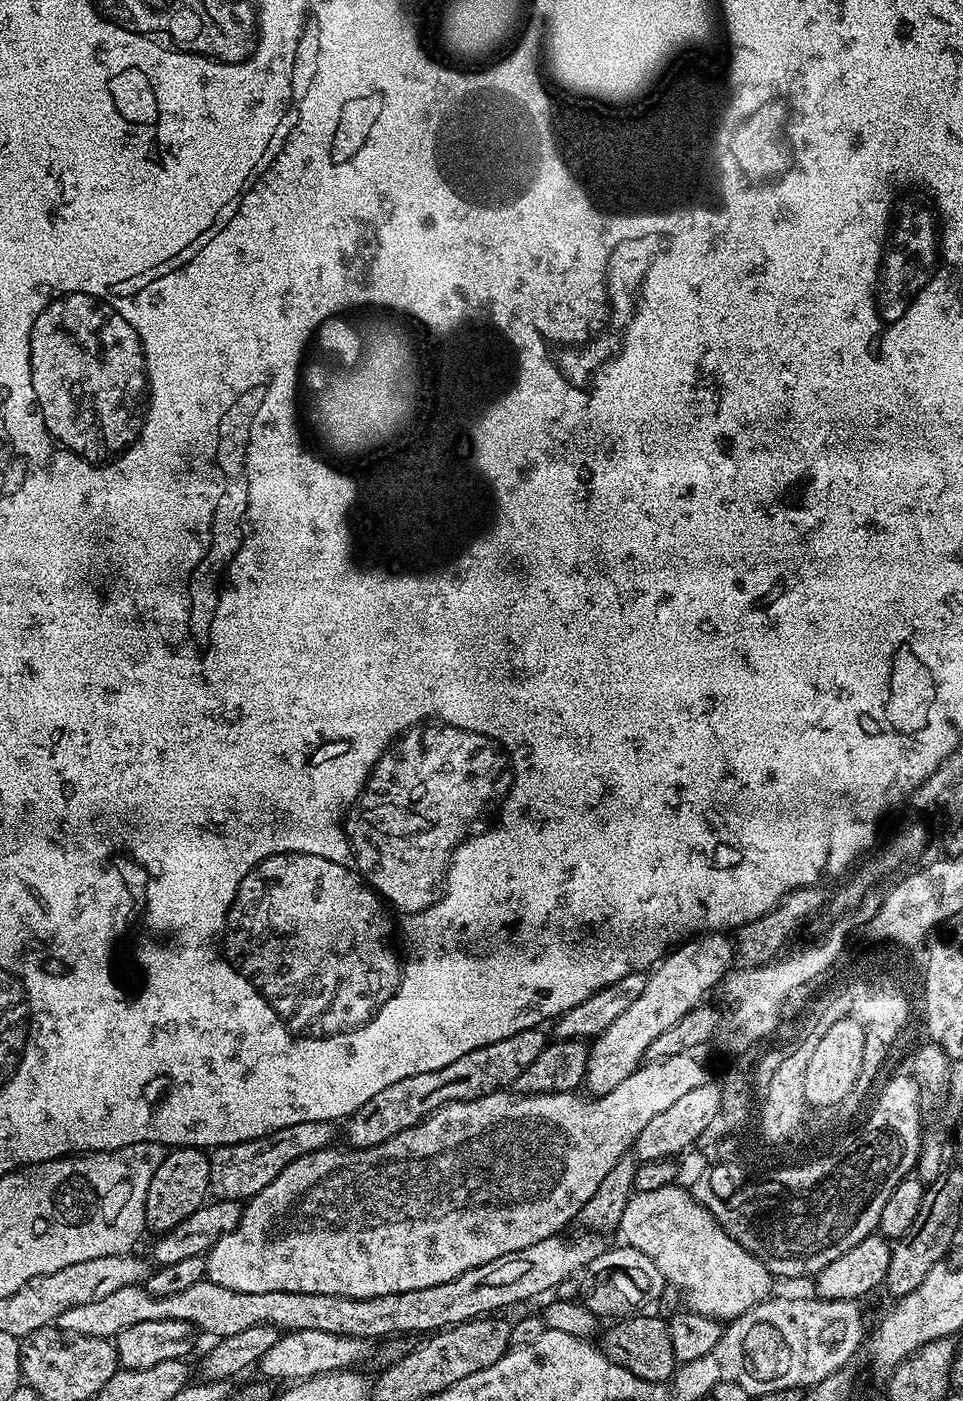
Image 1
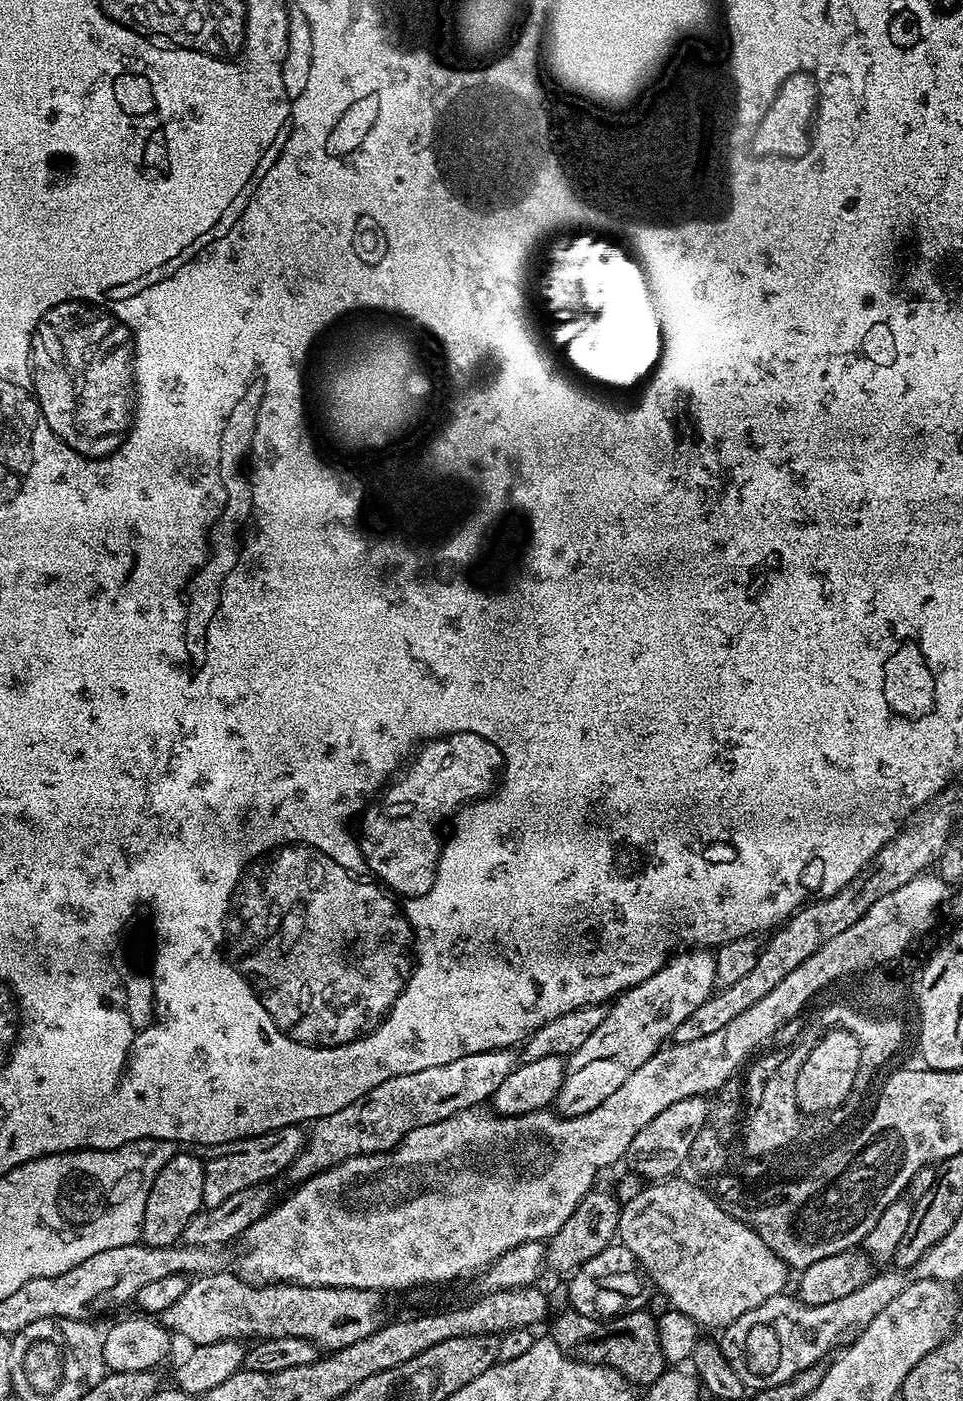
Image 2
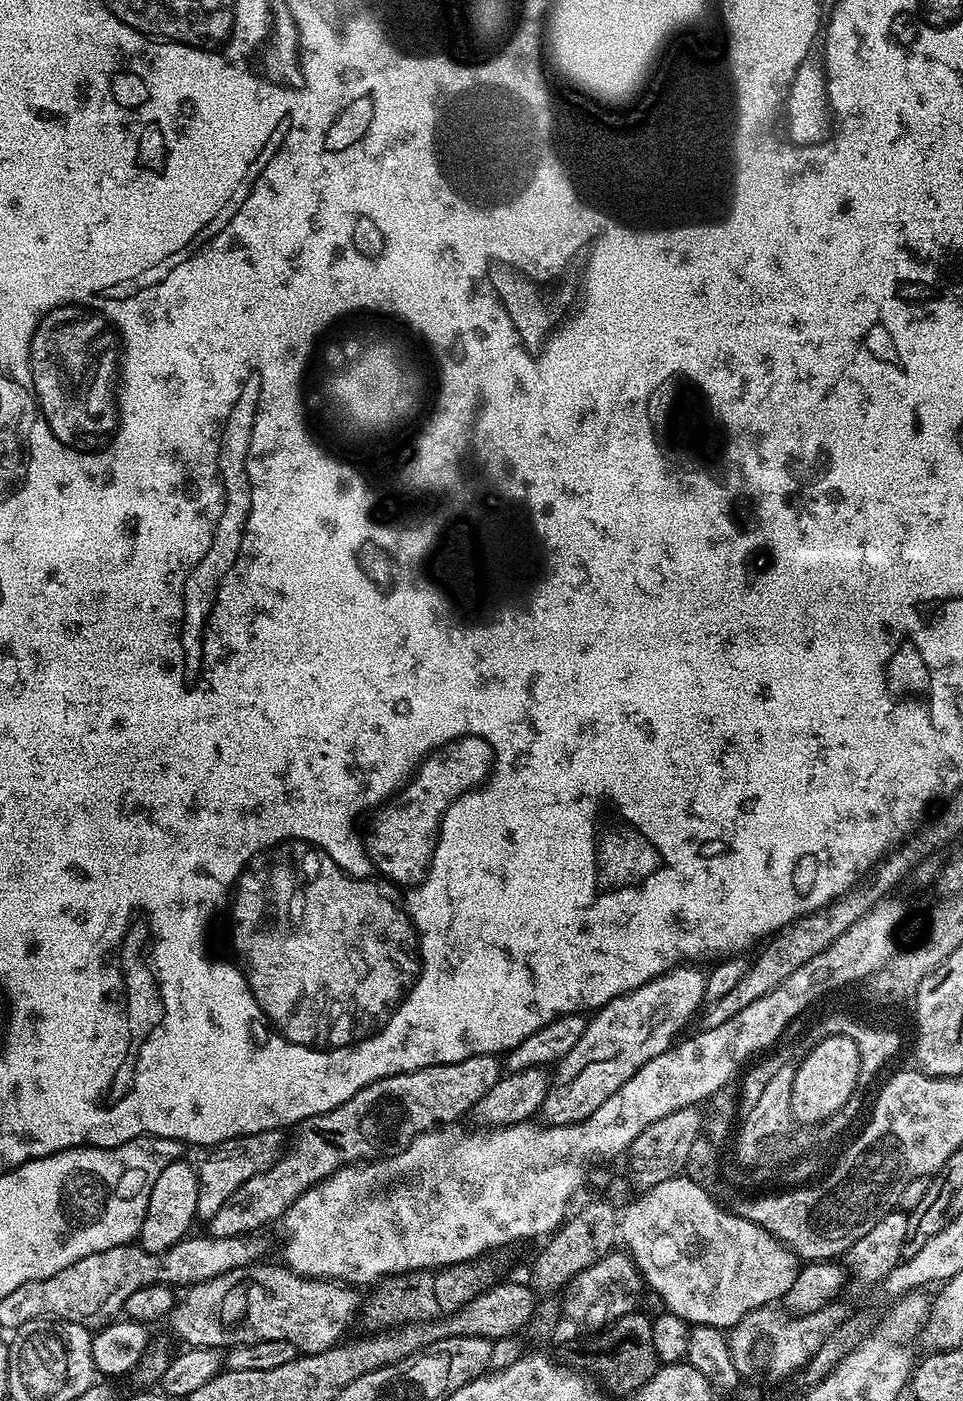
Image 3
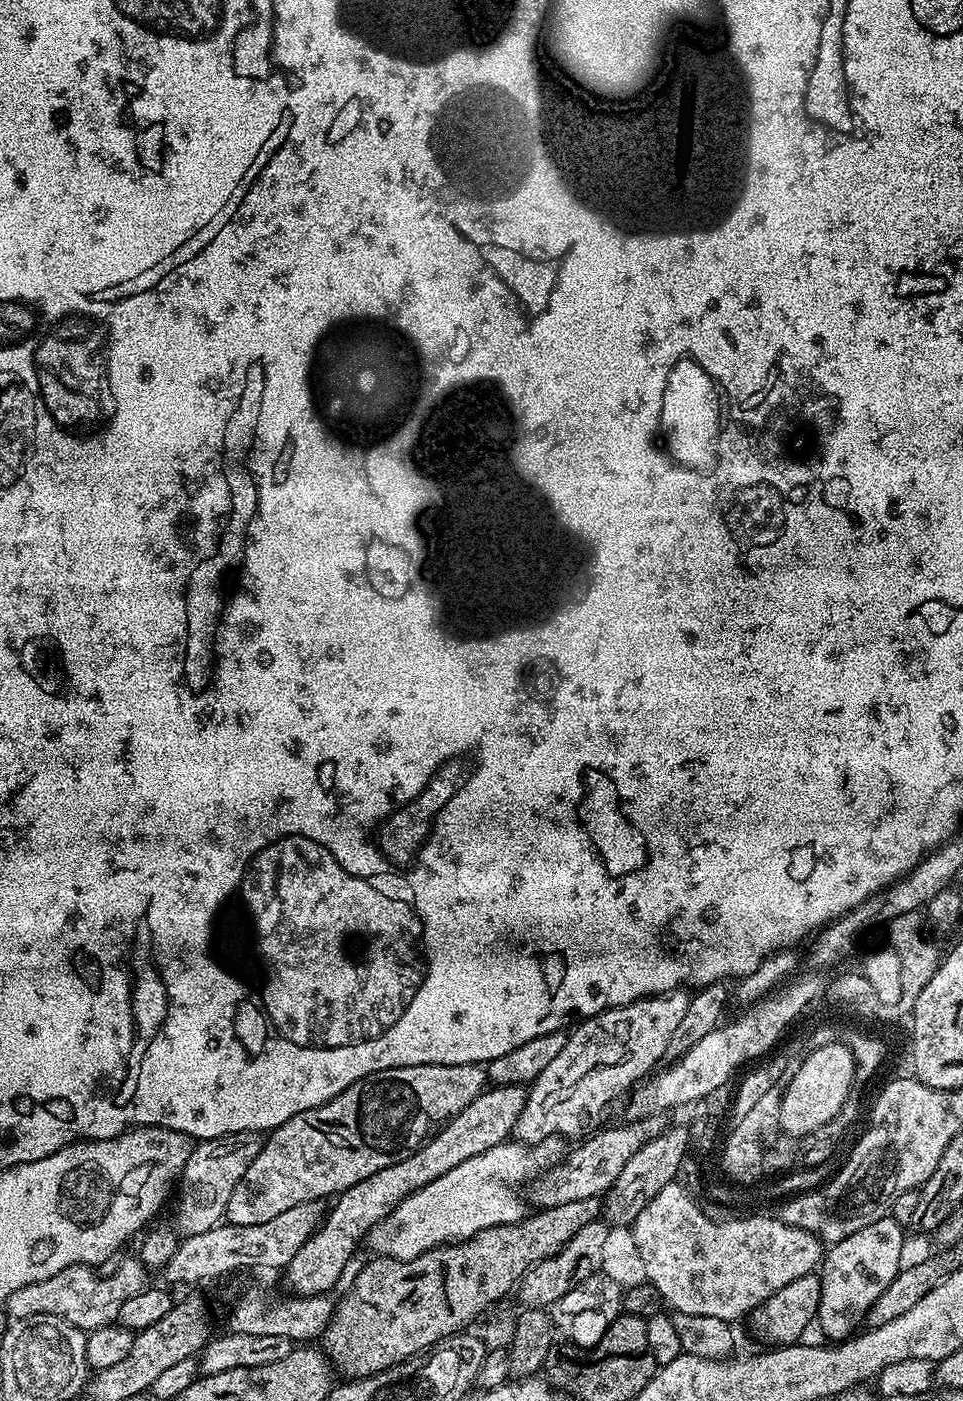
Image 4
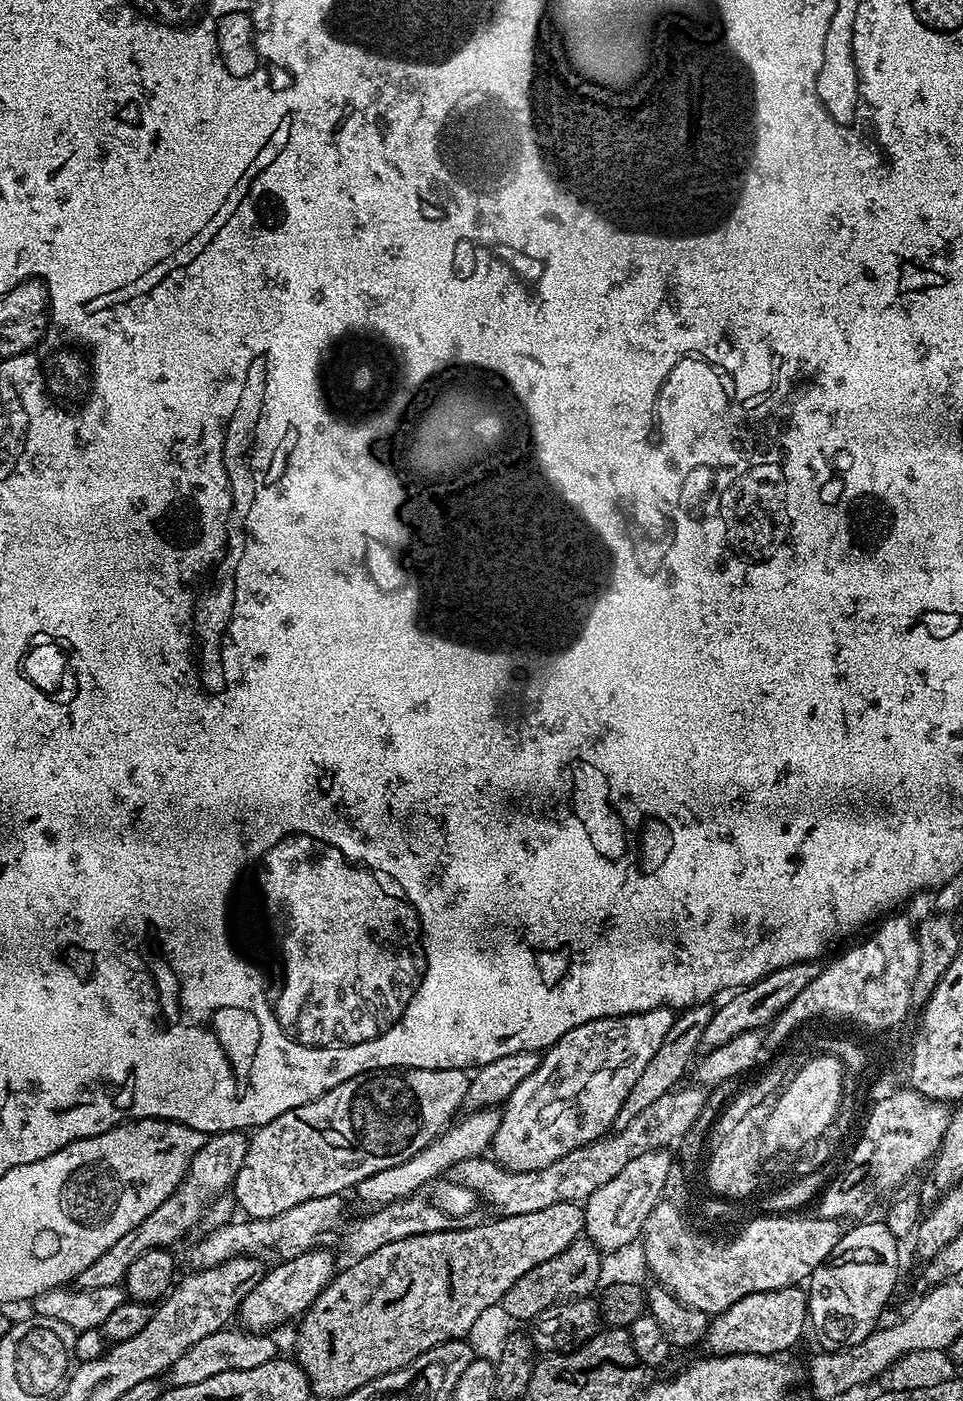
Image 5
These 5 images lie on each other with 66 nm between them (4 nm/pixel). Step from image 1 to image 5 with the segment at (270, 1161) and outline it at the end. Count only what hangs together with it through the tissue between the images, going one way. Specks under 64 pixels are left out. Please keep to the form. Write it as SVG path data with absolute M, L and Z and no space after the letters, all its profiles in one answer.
M243 1131L238 1132L217 1132L209 1135L204 1144L194 1154L192 1164L188 1168L188 1175L184 1177L176 1193L173 1194L158 1210L154 1210L134 1230L129 1230L127 1234L122 1234L106 1254L98 1254L90 1266L86 1266L78 1275L74 1277L75 1287L101 1288L102 1286L117 1286L123 1281L130 1266L142 1254L146 1254L151 1248L161 1246L172 1246L179 1236L184 1236L192 1228L192 1223L204 1212L204 1207L208 1204L208 1196L216 1196L219 1192L224 1192L233 1187L238 1170L242 1162L246 1159L248 1149L248 1136Z

